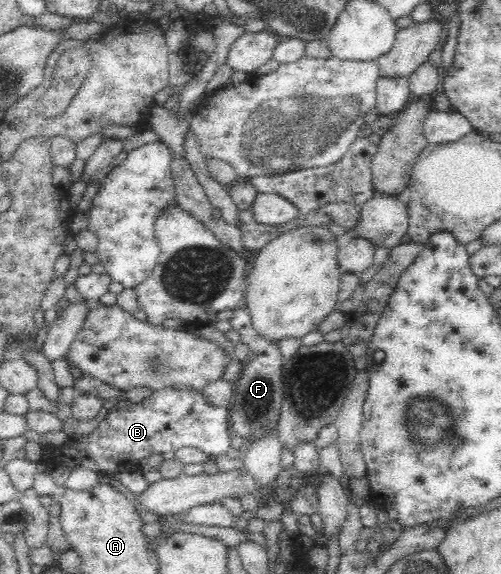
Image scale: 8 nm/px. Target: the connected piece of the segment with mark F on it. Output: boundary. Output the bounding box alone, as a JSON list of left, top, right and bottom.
[229,305,283,444]

